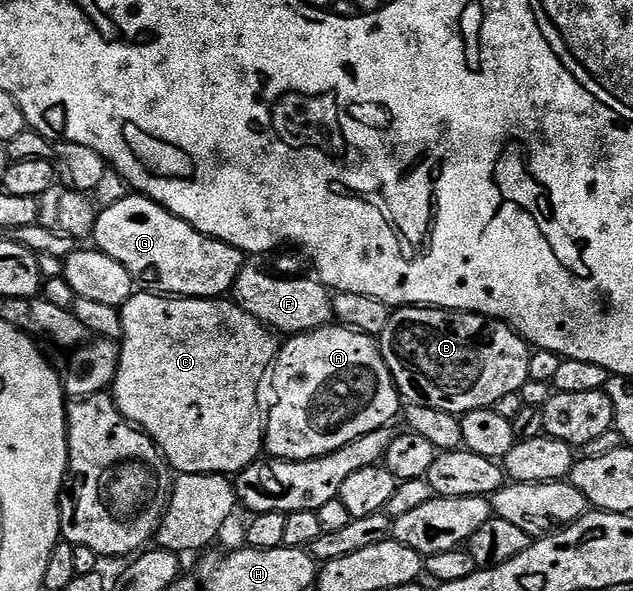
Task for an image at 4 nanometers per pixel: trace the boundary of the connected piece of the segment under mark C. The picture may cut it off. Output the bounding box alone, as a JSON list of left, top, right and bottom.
[113,291,277,475]

